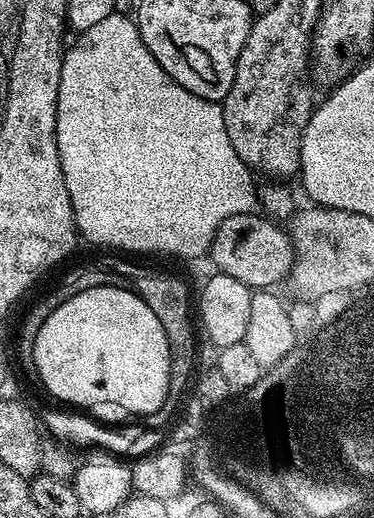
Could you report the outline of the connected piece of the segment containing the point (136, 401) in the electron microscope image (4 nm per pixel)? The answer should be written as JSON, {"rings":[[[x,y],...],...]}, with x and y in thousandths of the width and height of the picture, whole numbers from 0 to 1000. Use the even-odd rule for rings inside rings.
{"rings":[[[324,548],[259,552],[211,564],[163,587],[104,633],[91,656],[91,703],[102,714],[96,736],[120,743],[142,768],[195,788],[259,784],[267,776],[305,776],[366,803],[422,797],[452,759],[452,666],[447,641],[425,625],[425,610],[353,558],[332,560]]]}

